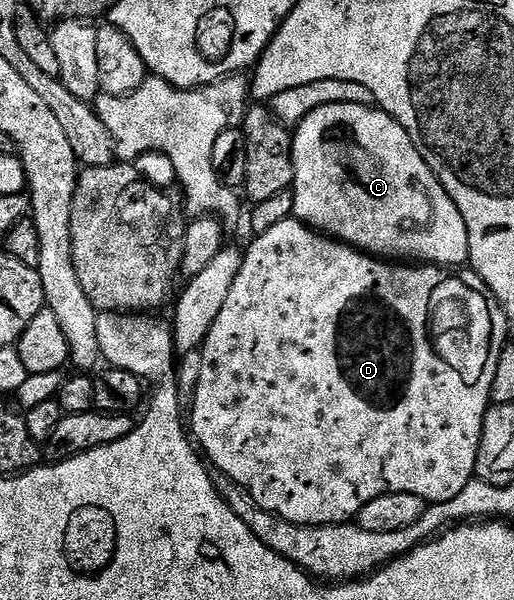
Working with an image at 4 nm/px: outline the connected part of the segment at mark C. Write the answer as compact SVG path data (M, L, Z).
M328 104L322 108L308 113L302 123L293 128L292 138L294 141L294 213L293 218L299 219L315 231L329 235L330 238L338 240L339 243L346 243L357 251L365 251L367 255L373 255L383 261L413 261L418 265L429 265L431 267L448 267L458 269L469 260L470 246L468 245L468 229L464 225L464 217L460 217L460 209L448 197L444 185L432 173L432 169L420 157L412 137L404 130L390 114L377 106L365 107L360 104Z

